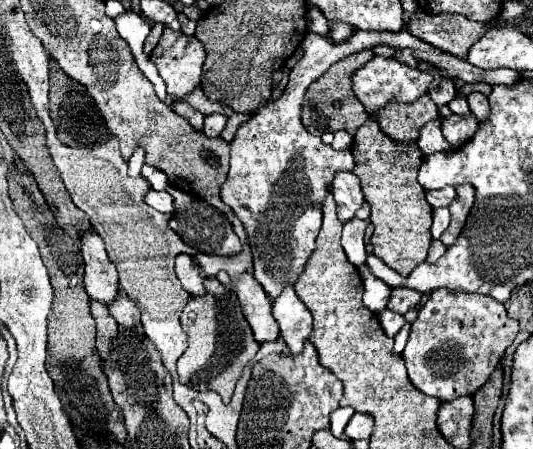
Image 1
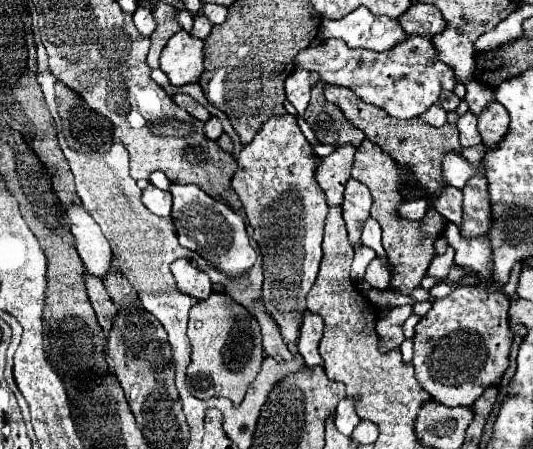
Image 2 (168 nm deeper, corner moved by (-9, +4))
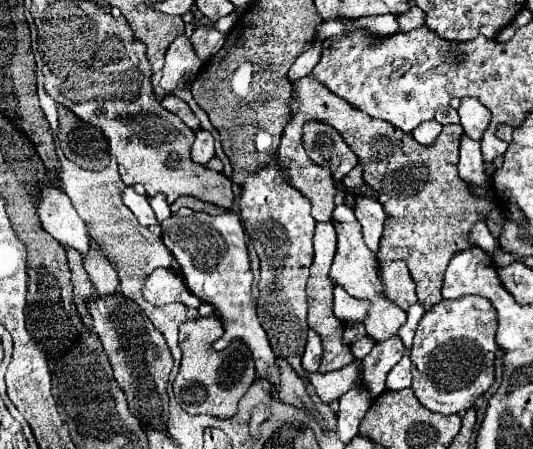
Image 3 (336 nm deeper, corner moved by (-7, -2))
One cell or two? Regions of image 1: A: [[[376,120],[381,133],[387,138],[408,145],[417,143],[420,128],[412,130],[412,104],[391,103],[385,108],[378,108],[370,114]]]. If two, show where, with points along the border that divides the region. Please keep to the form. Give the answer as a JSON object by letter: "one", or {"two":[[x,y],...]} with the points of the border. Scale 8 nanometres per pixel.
{"A":"one"}

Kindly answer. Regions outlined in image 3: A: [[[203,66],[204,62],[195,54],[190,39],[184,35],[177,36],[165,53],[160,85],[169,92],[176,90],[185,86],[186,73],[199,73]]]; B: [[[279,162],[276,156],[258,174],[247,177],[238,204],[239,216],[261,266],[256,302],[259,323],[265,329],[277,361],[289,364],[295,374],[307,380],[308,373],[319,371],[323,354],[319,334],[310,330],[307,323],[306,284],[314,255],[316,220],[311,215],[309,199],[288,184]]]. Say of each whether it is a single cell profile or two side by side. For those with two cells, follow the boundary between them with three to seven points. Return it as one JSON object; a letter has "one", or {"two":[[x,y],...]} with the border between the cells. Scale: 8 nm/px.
{"A":"one","B":{"two":[[309,328],[301,357],[302,367],[308,372]]}}

